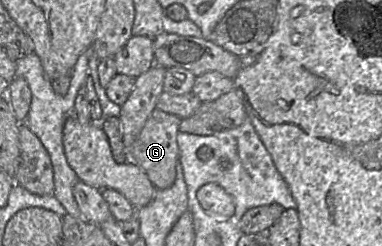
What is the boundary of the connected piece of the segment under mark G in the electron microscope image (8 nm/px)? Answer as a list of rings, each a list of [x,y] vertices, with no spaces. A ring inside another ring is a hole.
[[[154,109],[131,147],[131,160],[147,174],[157,189],[169,188],[176,180],[177,164],[179,163],[177,135],[181,120],[176,115]]]

